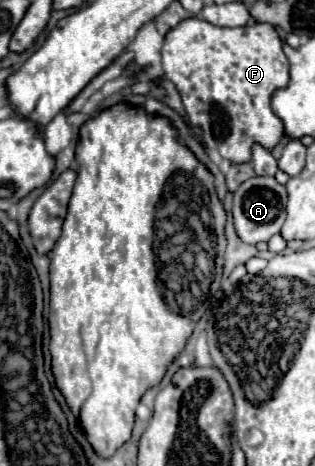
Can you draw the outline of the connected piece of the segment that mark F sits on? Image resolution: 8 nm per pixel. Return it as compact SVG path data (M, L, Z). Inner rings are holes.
M199 16L185 18L163 38L161 68L163 74L157 76L155 82L161 84L169 80L177 88L193 138L199 140L203 146L217 150L221 158L229 160L231 164L251 162L253 144L261 144L263 148L273 150L285 136L285 124L273 112L271 98L277 90L283 90L289 84L289 60L283 54L279 34L273 30L271 24L217 28Z

